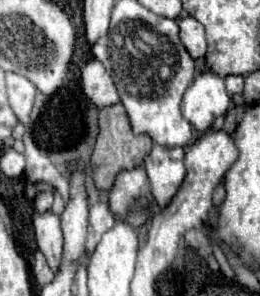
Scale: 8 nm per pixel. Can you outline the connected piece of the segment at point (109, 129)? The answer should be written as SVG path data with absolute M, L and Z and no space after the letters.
M123 104L99 110L99 130L101 132L99 132L99 138L97 138L97 146L95 146L95 152L91 156L93 180L95 180L95 186L99 190L111 190L115 176L121 170L131 170L131 168L137 168L137 166L143 164L145 156L153 148L153 140L147 134L143 134L143 136L133 134L131 124L129 124L129 116L127 116Z

